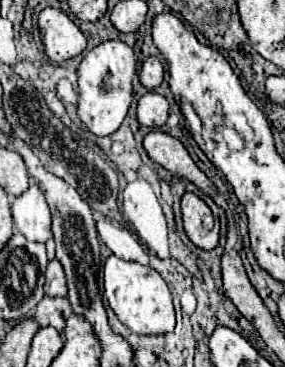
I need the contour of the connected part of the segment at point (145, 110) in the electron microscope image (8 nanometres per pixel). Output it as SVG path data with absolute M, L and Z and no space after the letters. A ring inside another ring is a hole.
M147 91L137 105L137 121L145 127L163 127L169 115L167 99L155 91Z

